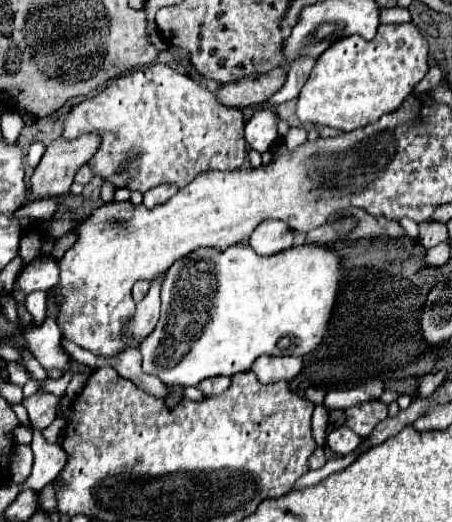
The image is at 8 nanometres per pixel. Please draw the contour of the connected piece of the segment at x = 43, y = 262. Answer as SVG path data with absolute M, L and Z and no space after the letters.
M51 256L35 258L31 264L23 268L17 278L17 288L23 296L31 294L33 290L47 290L59 282L59 268Z

